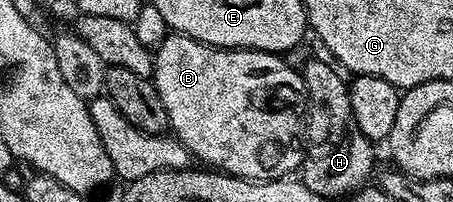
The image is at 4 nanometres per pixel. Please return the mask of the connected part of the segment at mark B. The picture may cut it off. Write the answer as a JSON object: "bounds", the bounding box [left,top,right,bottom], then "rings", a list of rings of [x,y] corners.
{"bounds":[151,34,305,180],"rings":[[[171,34],[155,49],[151,79],[155,90],[159,90],[159,98],[163,98],[163,106],[167,106],[167,118],[172,135],[181,141],[181,145],[189,151],[190,157],[197,159],[198,156],[202,160],[198,160],[202,165],[227,172],[230,176],[241,176],[244,180],[280,180],[292,177],[300,169],[305,131],[305,83],[300,71],[296,67],[293,69],[285,60],[288,59],[272,52],[254,52],[244,48],[213,48],[195,38],[180,34]]]}

